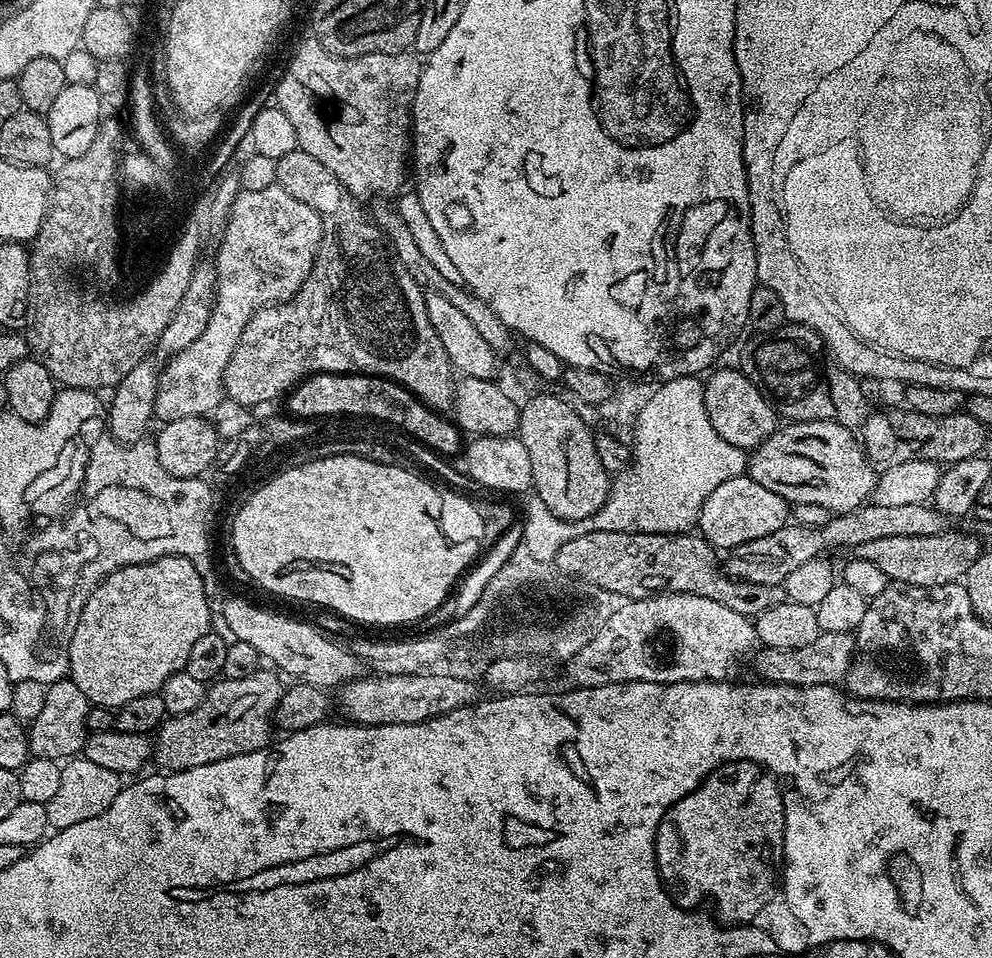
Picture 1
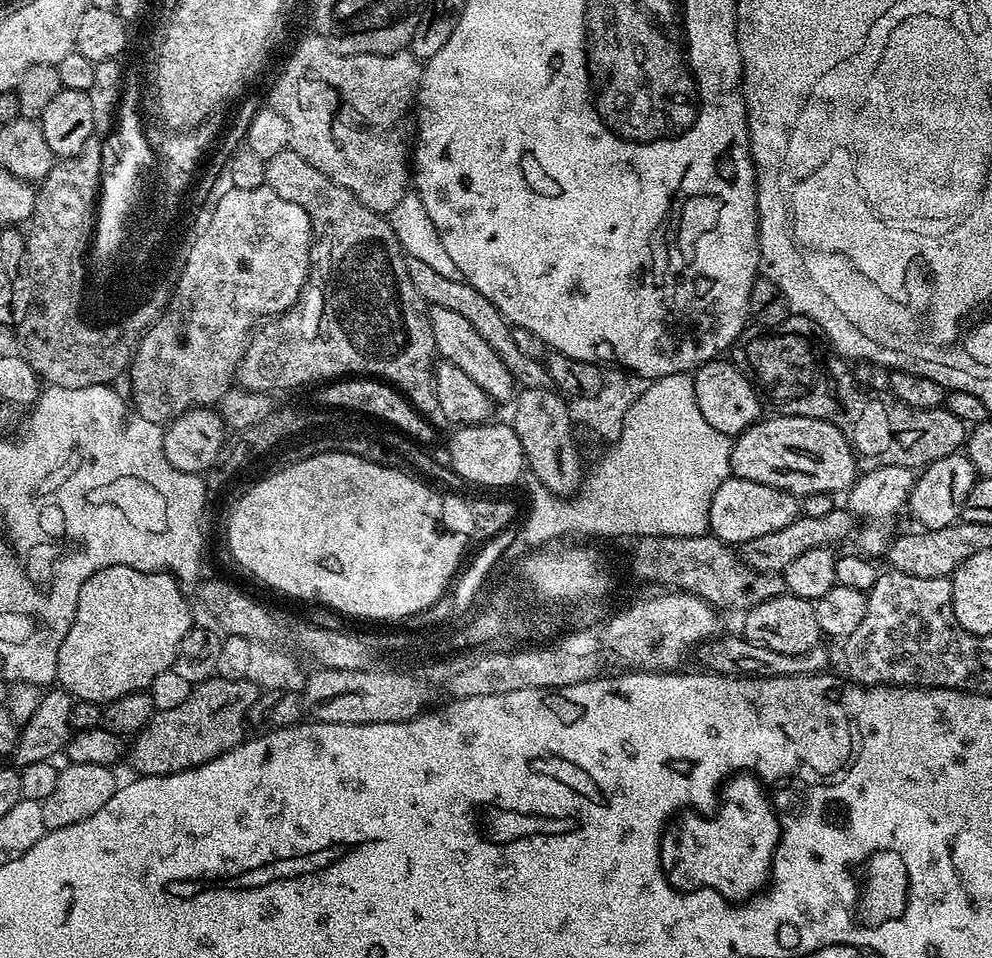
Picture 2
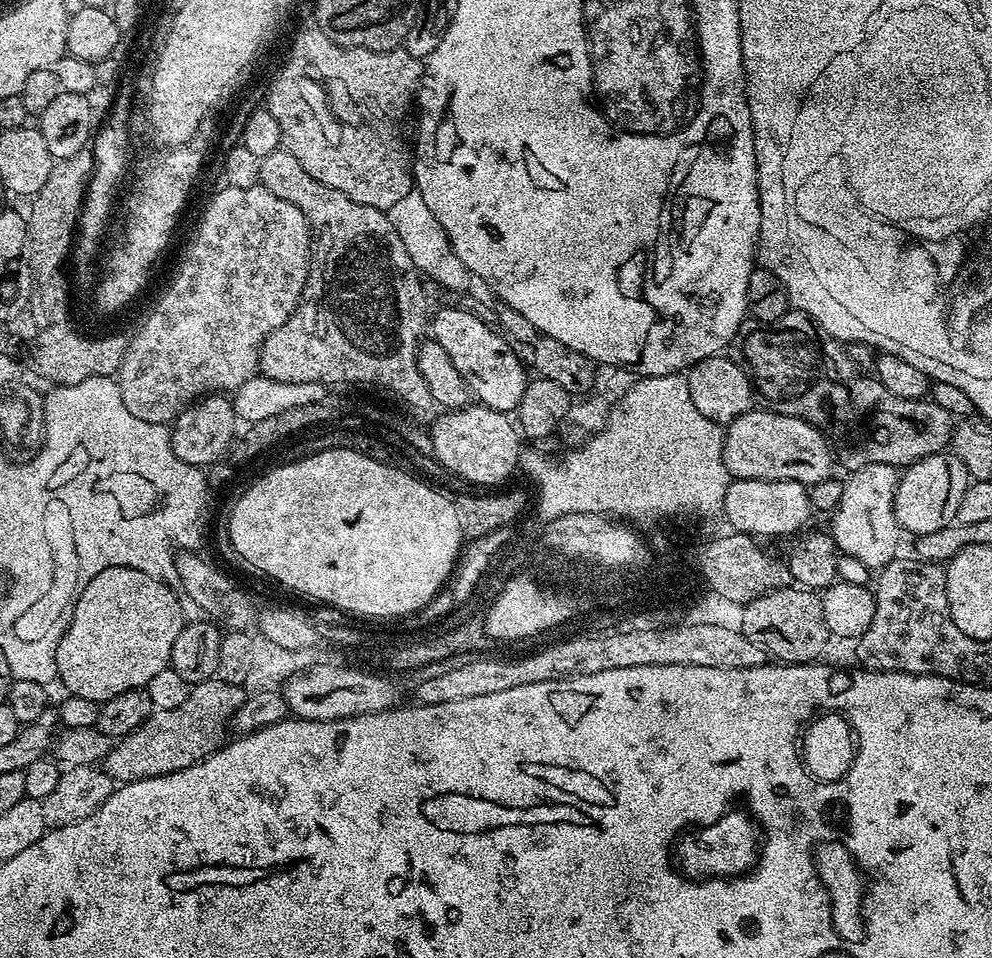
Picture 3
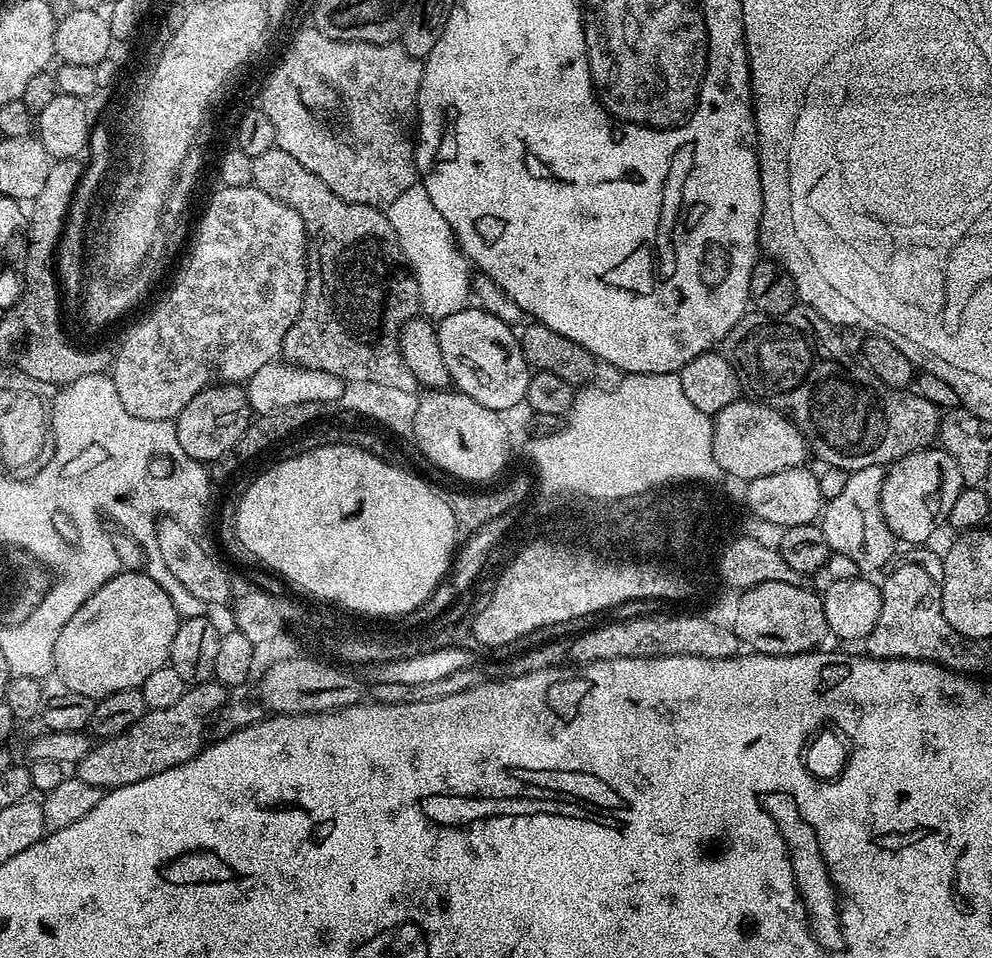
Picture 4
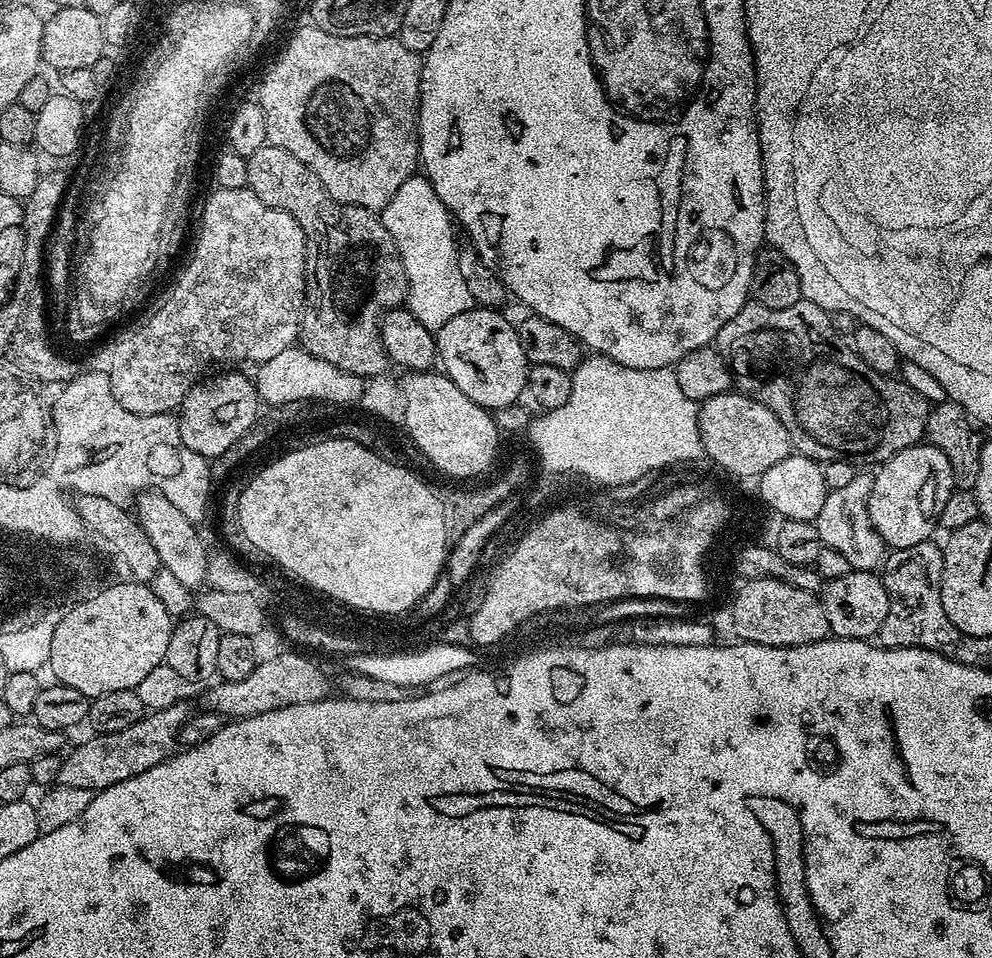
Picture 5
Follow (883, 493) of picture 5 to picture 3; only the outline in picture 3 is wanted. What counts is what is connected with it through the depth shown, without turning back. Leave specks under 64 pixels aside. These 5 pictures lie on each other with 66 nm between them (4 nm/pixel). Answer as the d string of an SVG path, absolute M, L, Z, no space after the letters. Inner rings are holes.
M945 450L938 454L930 454L918 462L907 465L900 472L900 480L896 484L894 494L894 514L905 533L913 532L919 538L926 534L934 534L934 530L942 530L947 524L955 521L958 506L962 503L962 494L966 494L966 486L970 477L966 466Z

